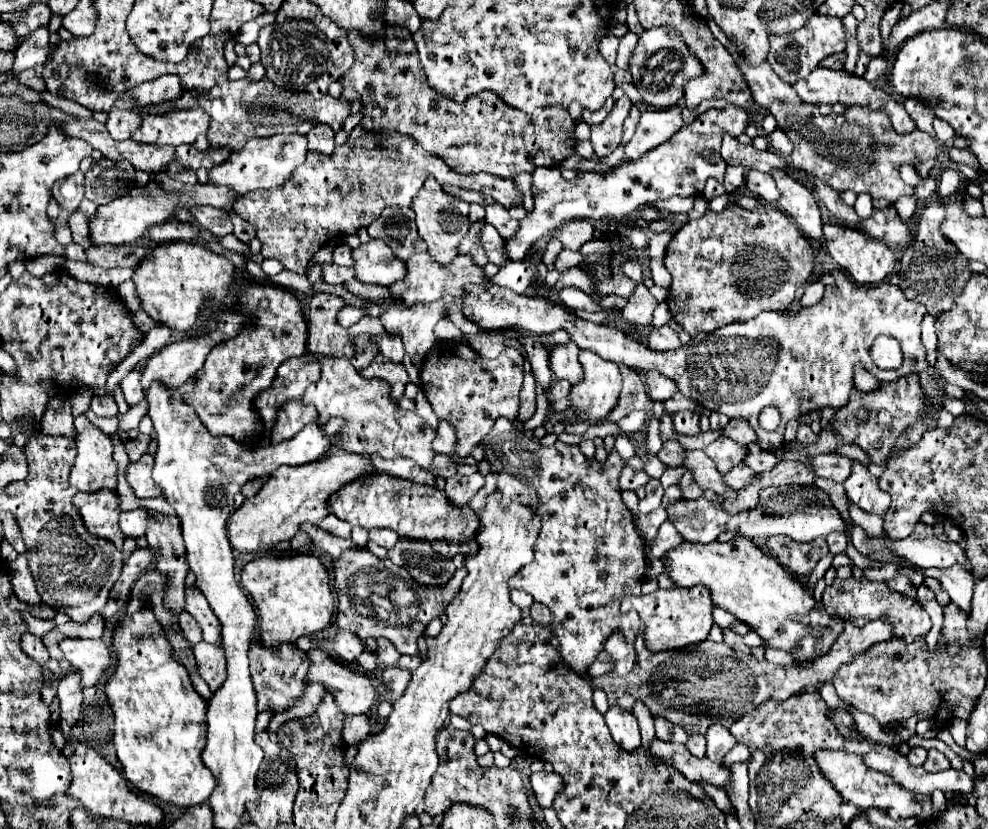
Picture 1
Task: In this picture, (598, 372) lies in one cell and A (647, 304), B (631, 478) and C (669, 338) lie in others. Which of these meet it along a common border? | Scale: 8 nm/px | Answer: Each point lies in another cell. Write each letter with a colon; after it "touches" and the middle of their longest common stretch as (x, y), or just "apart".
A: apart
B: apart
C: apart

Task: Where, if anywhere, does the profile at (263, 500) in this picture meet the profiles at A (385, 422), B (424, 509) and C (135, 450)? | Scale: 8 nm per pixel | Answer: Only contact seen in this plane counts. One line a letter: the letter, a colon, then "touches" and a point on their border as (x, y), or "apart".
A: touches (348, 450)
B: touches (344, 487)
C: apart

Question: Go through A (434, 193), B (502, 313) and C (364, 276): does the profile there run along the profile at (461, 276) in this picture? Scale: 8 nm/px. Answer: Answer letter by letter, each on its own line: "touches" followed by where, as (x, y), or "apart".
A: touches (438, 261)
B: touches (473, 283)
C: touches (402, 277)

